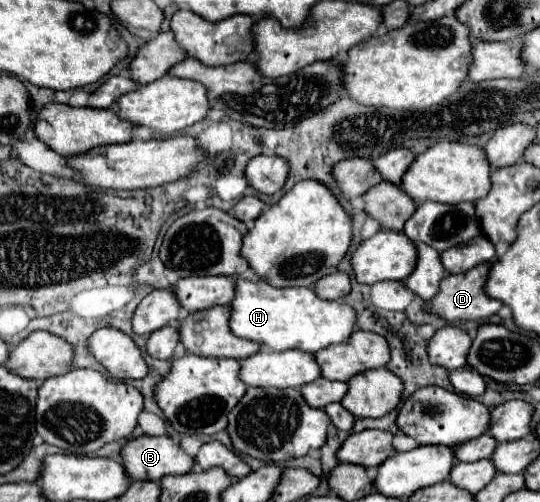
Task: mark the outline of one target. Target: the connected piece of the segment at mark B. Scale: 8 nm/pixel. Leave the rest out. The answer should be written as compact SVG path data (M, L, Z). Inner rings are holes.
M140 436L130 440L122 448L122 462L130 478L134 480L160 480L168 474L186 474L194 468L194 458L182 450L170 436Z

